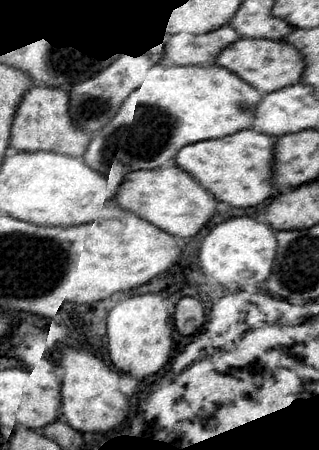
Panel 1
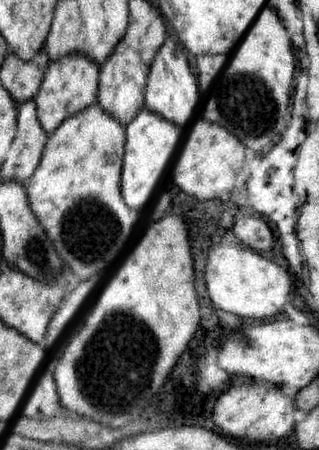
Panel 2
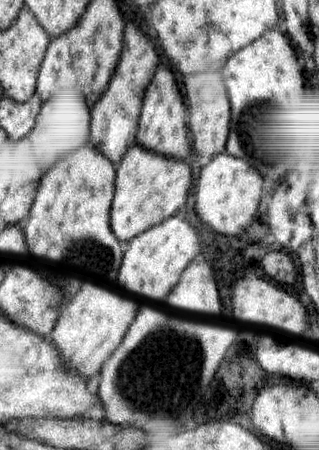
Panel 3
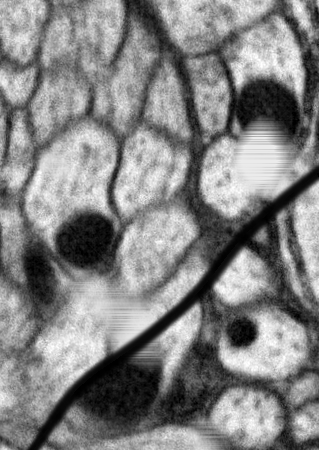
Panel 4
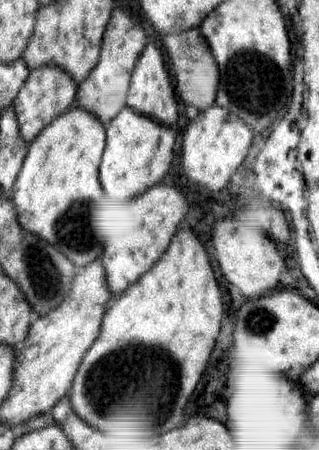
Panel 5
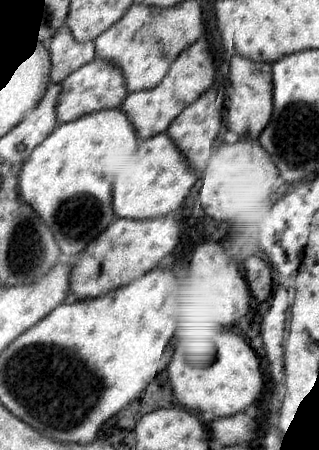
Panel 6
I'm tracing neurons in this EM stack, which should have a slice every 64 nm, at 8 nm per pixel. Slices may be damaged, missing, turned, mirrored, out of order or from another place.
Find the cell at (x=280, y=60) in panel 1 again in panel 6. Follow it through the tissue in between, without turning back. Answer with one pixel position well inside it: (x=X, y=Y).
(x=100, y=85)

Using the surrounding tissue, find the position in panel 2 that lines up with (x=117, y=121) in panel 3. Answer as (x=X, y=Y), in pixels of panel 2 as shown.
(x=126, y=92)

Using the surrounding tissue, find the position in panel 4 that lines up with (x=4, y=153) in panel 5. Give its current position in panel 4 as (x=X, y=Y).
(x=12, y=164)

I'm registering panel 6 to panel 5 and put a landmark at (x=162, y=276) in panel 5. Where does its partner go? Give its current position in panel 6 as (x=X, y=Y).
(x=131, y=294)

